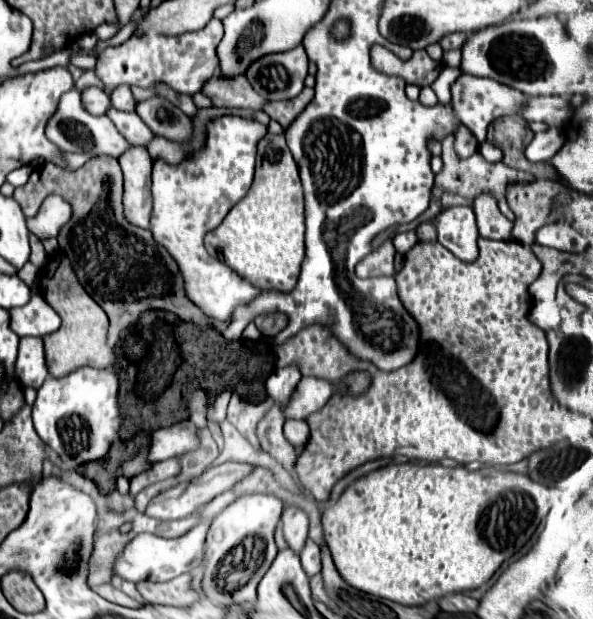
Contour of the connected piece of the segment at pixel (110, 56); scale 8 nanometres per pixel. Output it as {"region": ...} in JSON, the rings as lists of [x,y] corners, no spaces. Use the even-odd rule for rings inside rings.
{"region":[[[210,19],[208,25],[194,33],[182,33],[174,37],[166,37],[160,33],[146,33],[142,37],[130,37],[126,43],[118,47],[108,47],[98,57],[96,73],[104,81],[106,91],[114,89],[116,85],[142,85],[152,89],[152,83],[162,81],[170,85],[178,93],[198,93],[210,77],[218,73],[220,61],[216,61],[216,47],[222,39],[222,21]]]}

